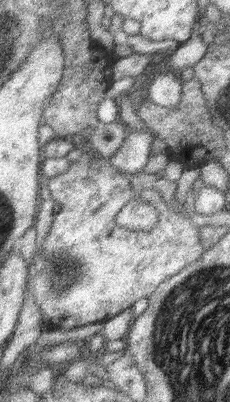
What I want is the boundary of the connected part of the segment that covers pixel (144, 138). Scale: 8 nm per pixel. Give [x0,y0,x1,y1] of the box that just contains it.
[110,130,156,174]

